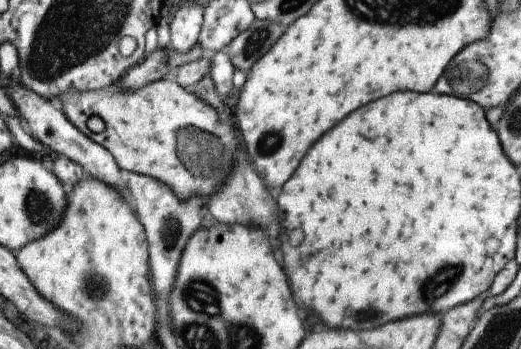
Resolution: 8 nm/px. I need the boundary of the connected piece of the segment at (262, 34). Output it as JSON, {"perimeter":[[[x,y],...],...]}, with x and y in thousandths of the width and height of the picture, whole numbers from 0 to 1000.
{"perimeter":[[[495,54],[441,129],[441,163],[453,198],[472,209],[484,203],[484,192],[534,129],[549,89],[553,77],[545,77],[545,66]]]}

